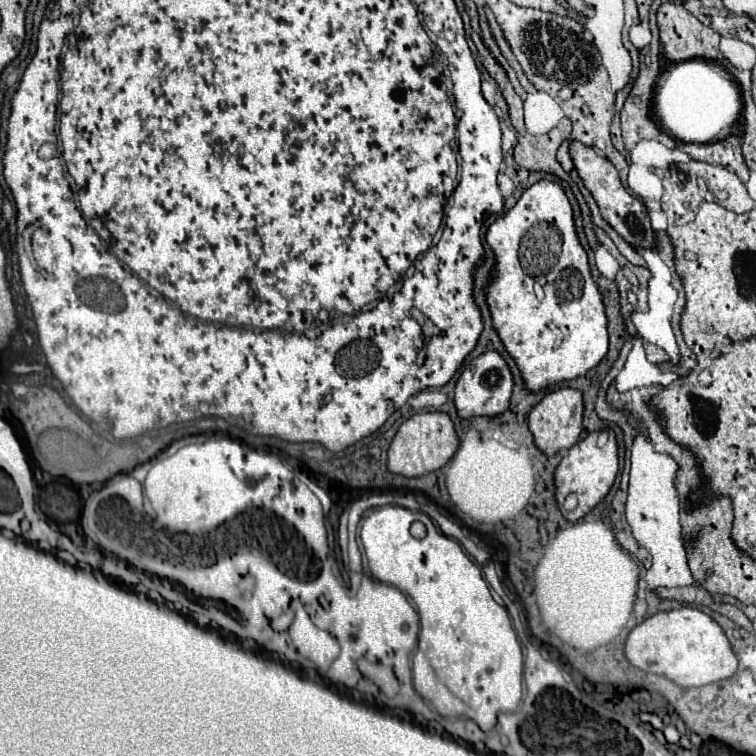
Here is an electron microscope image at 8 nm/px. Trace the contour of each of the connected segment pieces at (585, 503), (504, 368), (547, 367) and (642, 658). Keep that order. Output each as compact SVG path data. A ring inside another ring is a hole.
M597 431L589 433L583 441L579 441L577 445L573 445L561 459L561 463L555 469L555 487L557 487L557 501L563 507L565 497L569 493L575 493L579 499L579 505L573 511L565 511L563 515L569 521L577 521L581 519L585 513L589 513L613 487L617 471L619 471L619 457L617 457L617 437L613 431L609 431L609 441L603 447L595 445L597 441Z
M485 351L463 369L457 381L457 387L455 387L457 413L459 417L465 417L465 419L477 417L477 415L483 415L483 417L499 415L509 407L511 391L513 391L513 375L509 371L509 365L497 351Z
M541 179L533 183L529 189L523 191L519 201L511 211L507 211L503 217L499 217L485 235L487 243L495 251L497 265L495 265L495 277L489 285L489 309L493 317L493 325L509 351L509 355L515 359L517 367L521 369L525 387L531 391L545 389L547 385L559 383L559 381L571 381L575 377L585 375L589 369L593 369L605 355L609 347L607 339L607 315L605 315L605 303L599 293L599 287L595 279L591 277L591 269L587 263L587 251L579 243L575 219L573 219L573 207L563 191L563 187L555 181ZM533 227L533 255L529 255L529 265L521 265L519 261L519 245L521 237ZM539 281L543 285L545 297L539 301L533 293L533 285Z
M681 607L647 617L629 633L625 655L635 667L663 675L681 687L703 687L729 679L737 671L737 657L723 627L695 607Z

